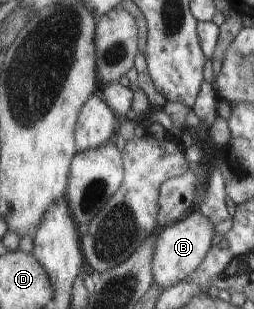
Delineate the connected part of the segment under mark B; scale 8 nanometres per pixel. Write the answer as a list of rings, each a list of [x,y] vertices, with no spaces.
[[[200,209],[190,212],[190,214],[177,224],[172,224],[161,230],[161,241],[159,241],[159,249],[157,249],[157,261],[155,261],[155,277],[159,285],[163,285],[165,289],[185,281],[189,276],[194,274],[205,263],[209,257],[217,233],[215,221],[211,217],[207,217]]]

